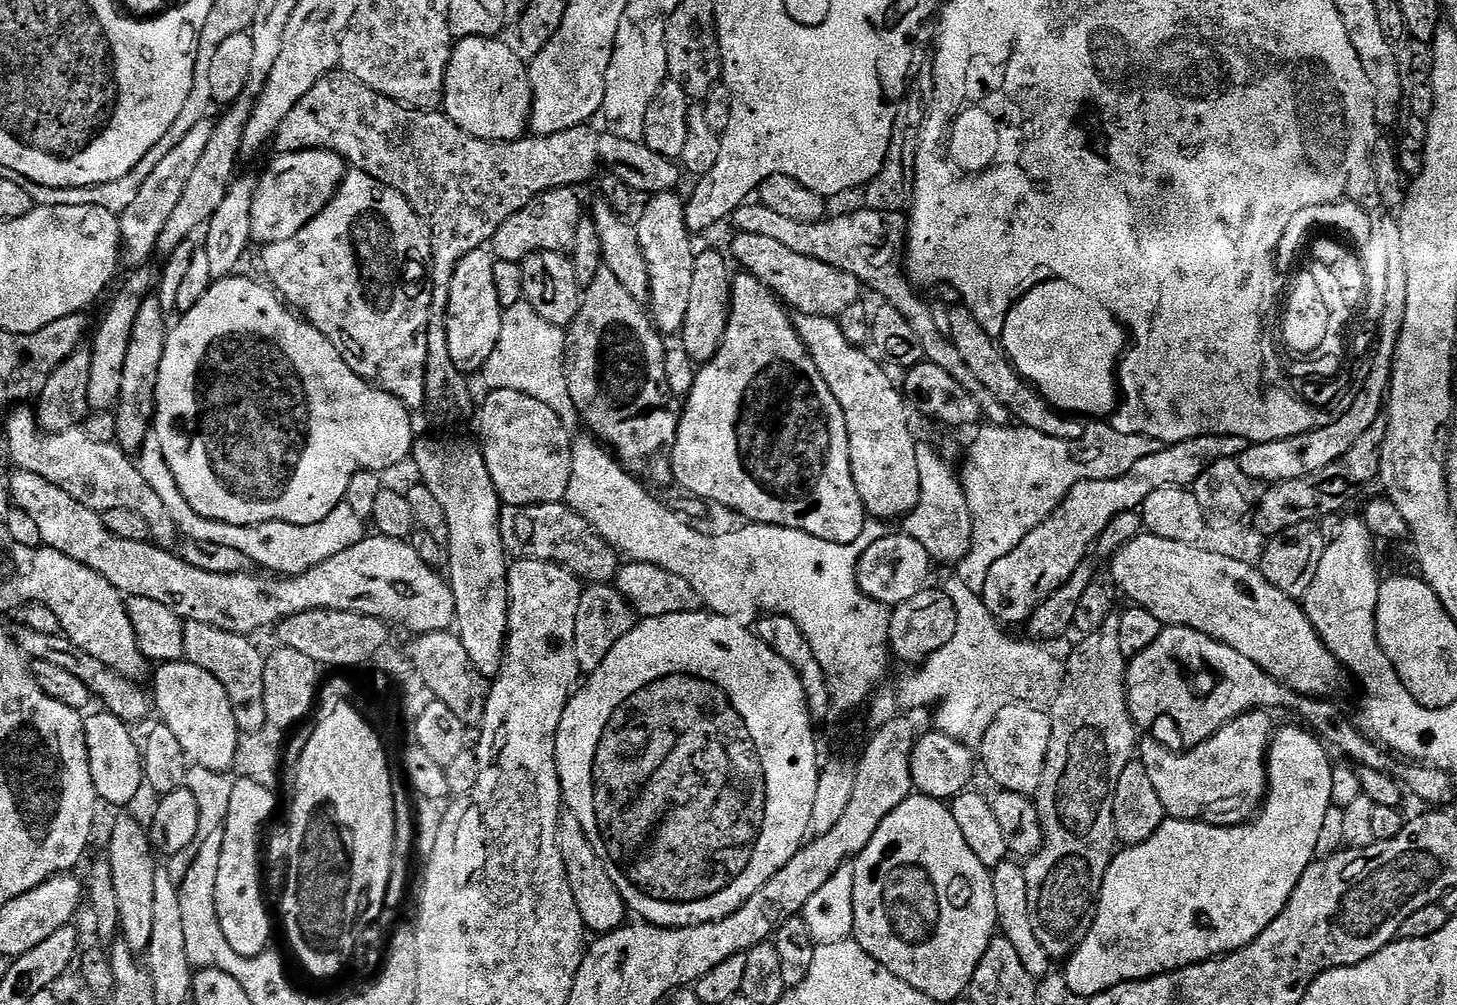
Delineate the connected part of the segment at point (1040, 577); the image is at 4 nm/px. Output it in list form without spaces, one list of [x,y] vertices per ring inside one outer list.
[[[1241,436],[1190,438],[1186,442],[1160,447],[1154,454],[1142,458],[1142,462],[1134,462],[1134,466],[1130,466],[1130,470],[1126,470],[1126,474],[1122,474],[1118,478],[1078,482],[1078,486],[1074,486],[1074,490],[1070,490],[1070,494],[1066,494],[1064,501],[1038,527],[1030,530],[1030,534],[1026,534],[1026,538],[1022,538],[1022,542],[1018,542],[1018,546],[1014,546],[1014,550],[1010,550],[1010,554],[1006,554],[1006,558],[998,558],[998,562],[994,562],[994,566],[990,566],[990,578],[986,578],[982,599],[992,617],[999,620],[1004,626],[1009,626],[1008,624],[1023,625],[1030,618],[1033,610],[1042,602],[1046,602],[1046,598],[1050,598],[1050,594],[1057,592],[1070,578],[1070,574],[1074,574],[1074,570],[1078,570],[1078,566],[1083,562],[1085,556],[1091,553],[1092,545],[1096,543],[1102,530],[1106,530],[1106,526],[1110,526],[1110,522],[1114,522],[1114,518],[1118,518],[1118,514],[1137,511],[1143,505],[1145,498],[1154,494],[1154,490],[1163,488],[1191,489],[1195,480],[1210,466],[1214,466],[1214,462],[1239,458],[1248,449],[1249,443],[1249,440]]]

